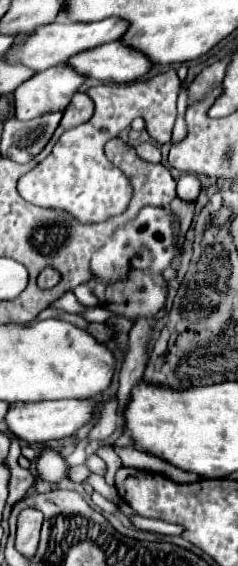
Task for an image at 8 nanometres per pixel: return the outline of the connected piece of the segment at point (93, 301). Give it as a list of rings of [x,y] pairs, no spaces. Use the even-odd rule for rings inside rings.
[[[87,283],[77,286],[73,290],[73,293],[75,294],[77,300],[86,307],[98,305],[98,299],[92,293],[91,287]]]

